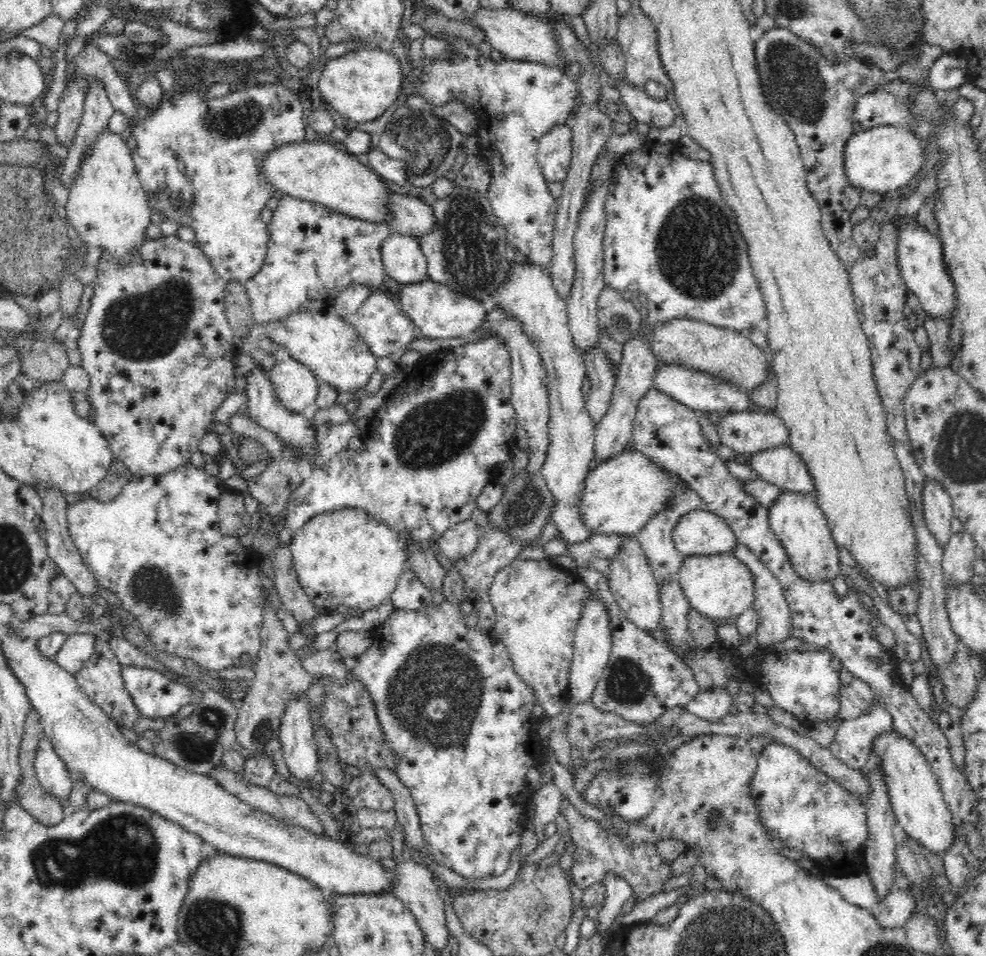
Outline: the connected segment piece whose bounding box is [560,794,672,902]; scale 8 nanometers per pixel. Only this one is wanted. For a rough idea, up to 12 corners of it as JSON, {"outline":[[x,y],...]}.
{"outline":[[563,794],[560,814],[576,845],[568,873],[584,890],[610,871],[632,900],[672,877],[656,843],[624,844]]}

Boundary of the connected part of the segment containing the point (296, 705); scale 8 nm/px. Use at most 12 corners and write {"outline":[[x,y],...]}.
{"outline":[[307,698],[290,700],[279,741],[290,774],[308,785],[319,764]]}

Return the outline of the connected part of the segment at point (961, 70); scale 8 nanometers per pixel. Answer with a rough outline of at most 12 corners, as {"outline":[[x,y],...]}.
{"outline":[[945,53],[935,60],[926,87],[941,93],[966,83],[965,58]]}

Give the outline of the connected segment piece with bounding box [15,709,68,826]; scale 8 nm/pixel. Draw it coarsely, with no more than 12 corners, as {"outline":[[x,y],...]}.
{"outline":[[31,709],[19,750],[17,803],[40,824],[54,826],[68,811],[36,776],[36,748],[44,738]]}

